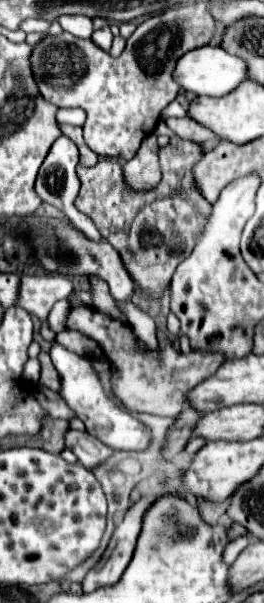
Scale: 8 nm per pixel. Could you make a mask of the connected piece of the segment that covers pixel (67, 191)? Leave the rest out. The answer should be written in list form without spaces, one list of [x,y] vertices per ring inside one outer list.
[[[60,136],[52,144],[52,148],[50,148],[46,160],[44,160],[44,164],[40,166],[40,172],[38,172],[38,178],[36,178],[36,194],[42,198],[42,202],[48,202],[48,204],[60,208],[72,220],[72,224],[78,230],[82,230],[90,240],[100,242],[102,236],[96,230],[96,226],[92,224],[92,220],[74,208],[74,198],[76,198],[78,190],[80,190],[80,180],[76,176],[76,164],[78,164],[78,148],[76,148],[76,144],[70,138]]]

